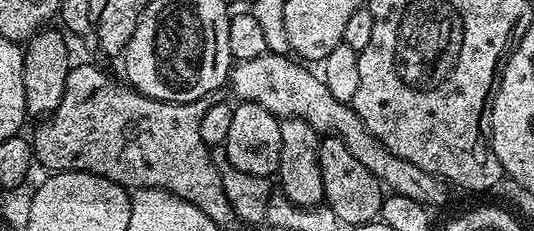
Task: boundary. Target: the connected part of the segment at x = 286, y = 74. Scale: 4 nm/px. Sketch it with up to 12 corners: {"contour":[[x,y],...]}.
{"contour":[[264,52],[229,69],[238,101],[338,136],[390,193],[426,206],[445,181],[391,154],[304,63]]}

